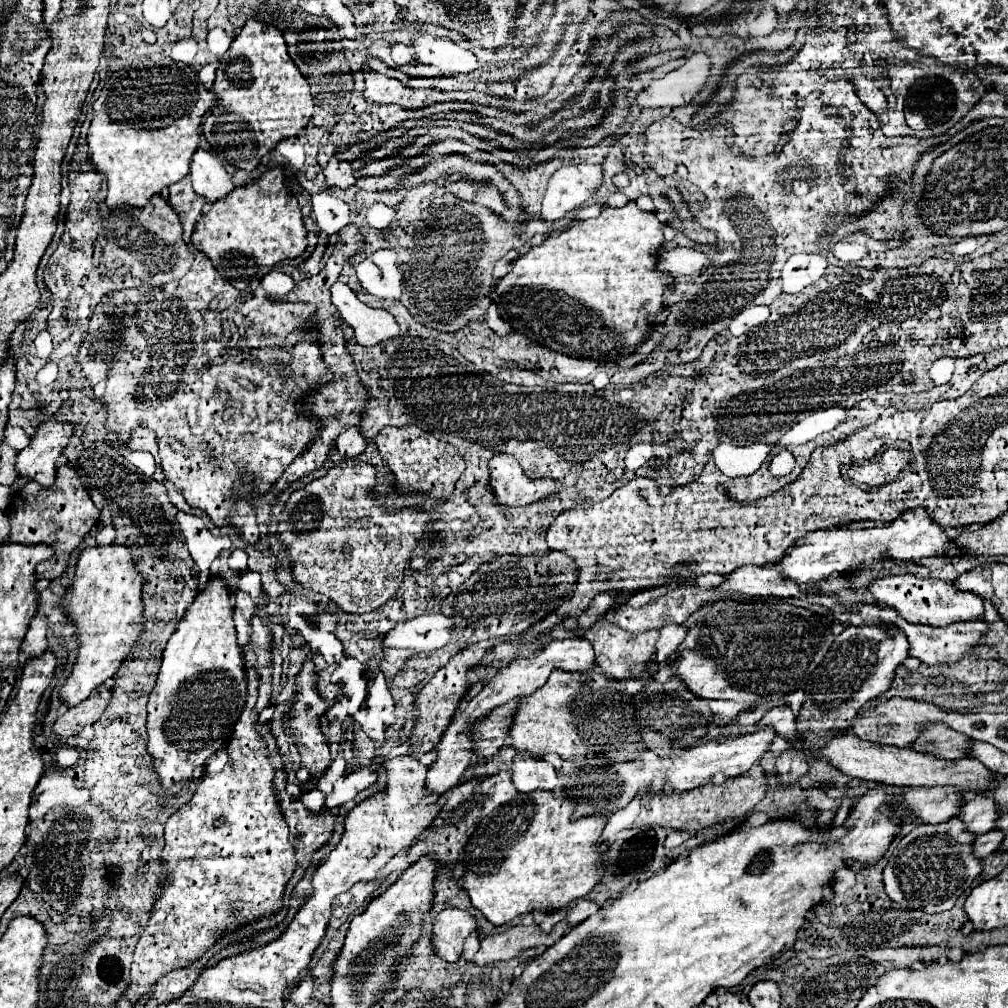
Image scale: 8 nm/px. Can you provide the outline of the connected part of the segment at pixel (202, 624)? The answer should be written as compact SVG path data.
M213 578L197 594L177 630L169 638L163 650L163 664L157 676L157 684L147 702L147 752L153 758L153 772L159 776L163 792L171 796L181 792L185 780L191 780L195 768L203 766L231 736L231 726L239 720L247 698L247 680L243 670L243 654L237 644L237 632L233 624L233 608L229 606L229 590L223 580Z

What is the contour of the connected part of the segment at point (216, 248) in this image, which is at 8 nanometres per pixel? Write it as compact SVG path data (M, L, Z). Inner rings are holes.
M281 168L267 170L261 178L242 187L236 187L225 198L213 202L211 210L201 216L191 236L191 244L211 258L217 272L233 284L237 290L245 290L251 280L261 280L277 262L301 256L307 248L307 230L303 226L303 216L297 204L285 186L285 176Z

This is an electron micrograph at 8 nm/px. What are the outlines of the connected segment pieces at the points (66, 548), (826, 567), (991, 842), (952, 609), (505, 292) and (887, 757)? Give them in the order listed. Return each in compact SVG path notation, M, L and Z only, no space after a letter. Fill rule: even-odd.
M69 466L57 468L55 484L49 488L43 488L35 482L27 482L19 492L9 508L9 522L11 522L11 534L5 542L11 540L35 540L35 544L47 544L53 548L53 556L45 562L41 562L35 568L37 580L53 580L63 574L67 568L69 554L79 546L79 542L89 534L89 530L97 524L99 510L91 502L85 486L81 484L79 476Z
M913 508L903 512L889 526L877 526L867 530L829 528L829 530L809 532L803 538L799 538L797 544L791 546L789 552L777 564L773 564L773 568L789 576L789 580L797 582L799 586L809 586L809 584L813 586L819 580L839 576L851 568L857 568L857 564L871 564L873 560L895 558L895 560L919 562L921 558L931 558L931 556L945 558L955 552L957 552L957 544L949 540L945 528L933 522L927 508Z
M993 830L993 832L985 832L975 836L975 844L973 844L973 856L985 858L987 854L995 852L999 848L999 842L1003 840L1003 832Z
M889 574L881 576L869 582L865 586L865 592L871 594L877 604L885 604L889 608L895 608L901 618L915 624L935 624L935 626L947 626L957 620L969 622L983 618L983 598L975 592L957 592L953 584L947 584L937 578L917 578L913 574Z
M627 202L623 208L609 208L605 206L603 212L593 218L593 220L579 220L569 228L563 230L555 230L553 234L547 234L545 240L539 246L531 246L527 248L523 254L519 254L513 262L511 262L511 272L505 274L499 284L495 286L497 296L501 296L501 318L511 324L511 328L523 336L527 336L531 342L541 344L553 352L561 352L573 358L589 358L589 360L597 360L597 362L615 362L619 358L629 356L639 342L647 336L647 332L651 330L651 322L647 320L649 314L657 314L663 308L663 290L673 282L671 276L661 274L655 270L655 252L665 244L663 238L663 224L655 218L653 212L641 212L635 202Z
M853 734L835 736L821 752L823 752L823 758L827 758L843 774L849 774L861 780L881 782L881 784L895 784L895 786L955 786L955 788L967 788L977 792L977 790L989 788L995 776L981 762L971 758L941 760L937 756L917 752L913 748L873 744Z

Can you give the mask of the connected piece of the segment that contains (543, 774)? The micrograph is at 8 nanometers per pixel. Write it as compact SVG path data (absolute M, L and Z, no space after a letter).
M517 754L513 758L513 784L519 792L555 790L557 782L555 768L545 760L533 758L529 754Z

